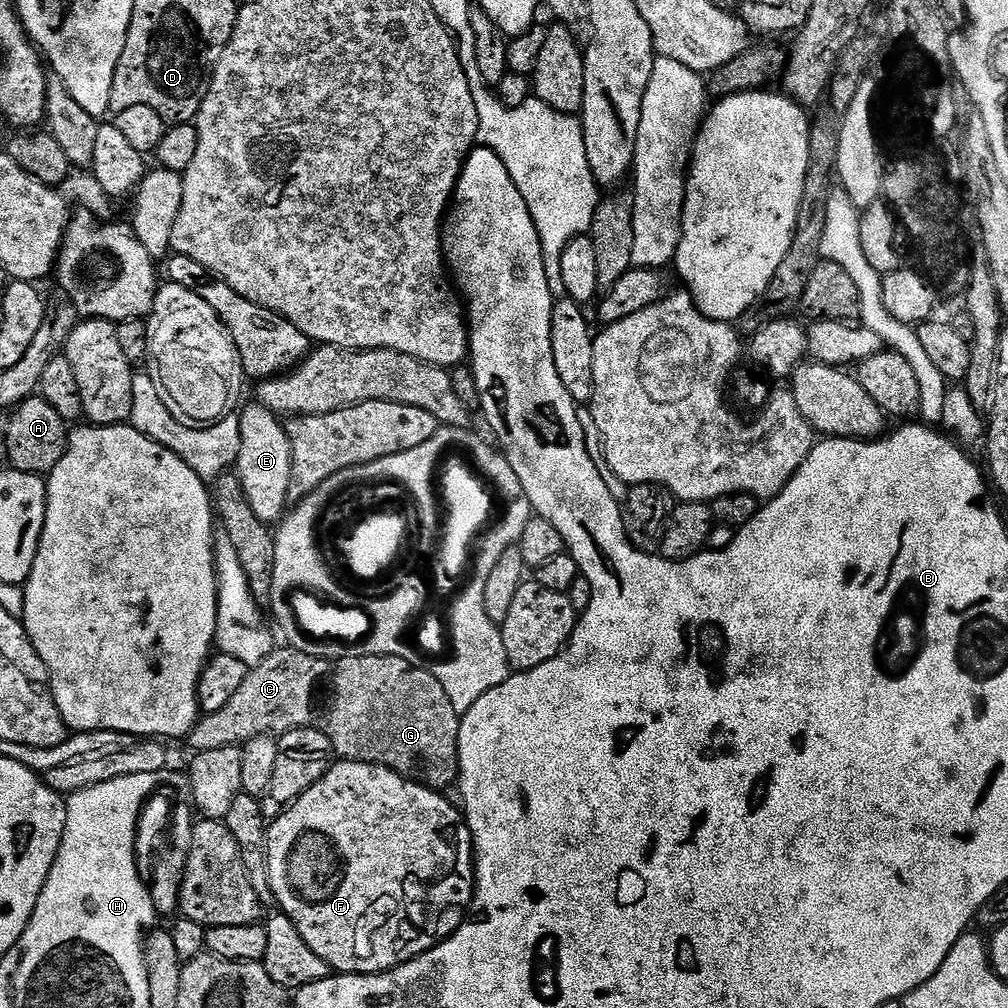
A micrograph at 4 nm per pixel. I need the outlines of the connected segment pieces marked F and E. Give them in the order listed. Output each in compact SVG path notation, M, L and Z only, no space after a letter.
M357 760L333 763L322 779L314 782L314 786L306 790L306 794L299 796L278 819L269 823L267 853L268 877L270 890L276 899L275 907L296 923L298 934L306 938L306 946L310 946L310 950L314 950L314 954L318 954L322 962L326 962L340 974L375 976L377 972L389 972L391 968L410 962L423 952L429 952L438 941L453 936L464 925L466 913L472 906L476 878L474 849L472 834L462 812L450 806L437 789L407 780L402 774L381 764L367 764Z
M259 402L251 403L248 405L245 403L238 412L242 446L234 471L240 477L242 490L246 490L246 499L250 502L254 514L258 514L263 524L272 526L283 520L290 508L288 498L292 473L290 438L286 434L281 417Z

